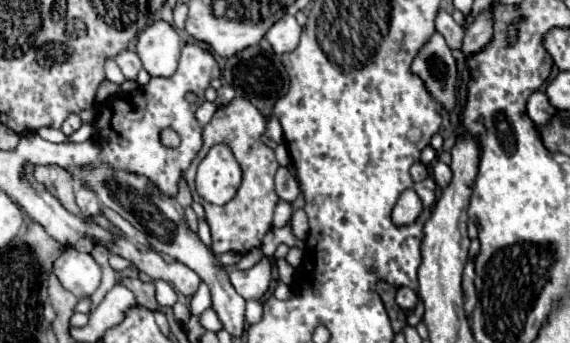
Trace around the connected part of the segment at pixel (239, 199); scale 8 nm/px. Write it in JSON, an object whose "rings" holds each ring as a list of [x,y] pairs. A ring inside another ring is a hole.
{"rings":[[[234,98],[226,106],[220,106],[216,110],[216,114],[212,116],[212,120],[202,128],[202,138],[204,138],[202,150],[192,160],[192,164],[190,164],[190,168],[186,170],[184,176],[188,180],[192,198],[204,206],[206,220],[210,224],[210,232],[212,232],[212,250],[214,250],[214,254],[224,254],[224,252],[246,254],[252,248],[260,248],[264,234],[272,228],[272,214],[274,214],[274,208],[278,204],[278,196],[274,192],[274,174],[278,170],[278,162],[274,158],[274,150],[268,148],[260,140],[264,136],[264,132],[266,132],[264,116],[246,98]],[[220,142],[230,146],[230,150],[234,152],[240,168],[244,168],[244,180],[238,188],[238,194],[224,206],[208,204],[206,200],[202,200],[198,196],[198,192],[194,188],[194,174],[196,174],[198,162],[202,160],[202,156],[206,156],[206,152],[214,144],[220,144]]]}

